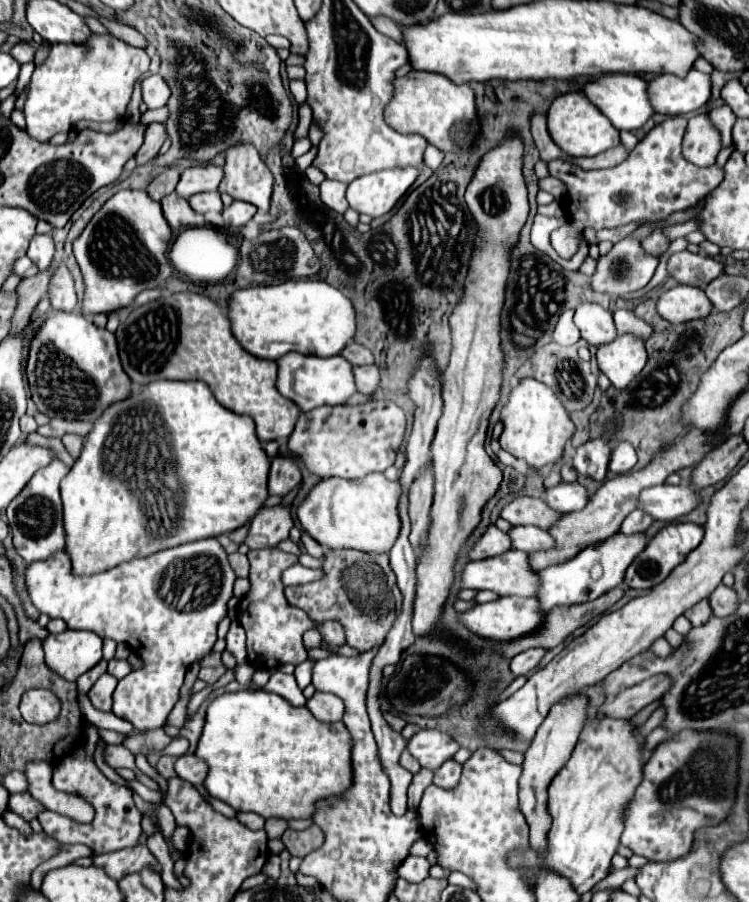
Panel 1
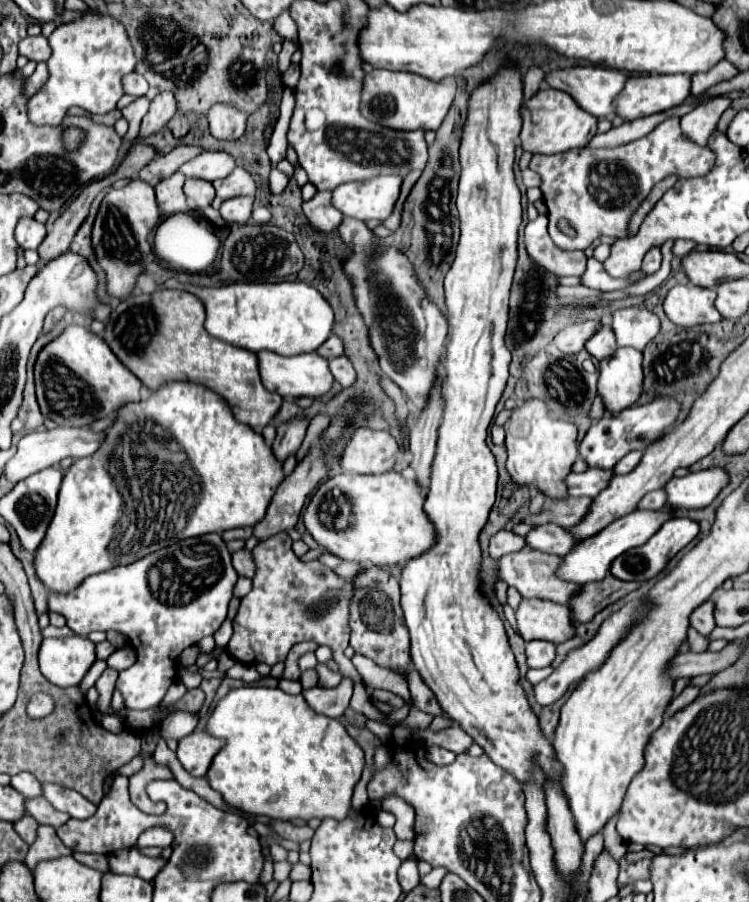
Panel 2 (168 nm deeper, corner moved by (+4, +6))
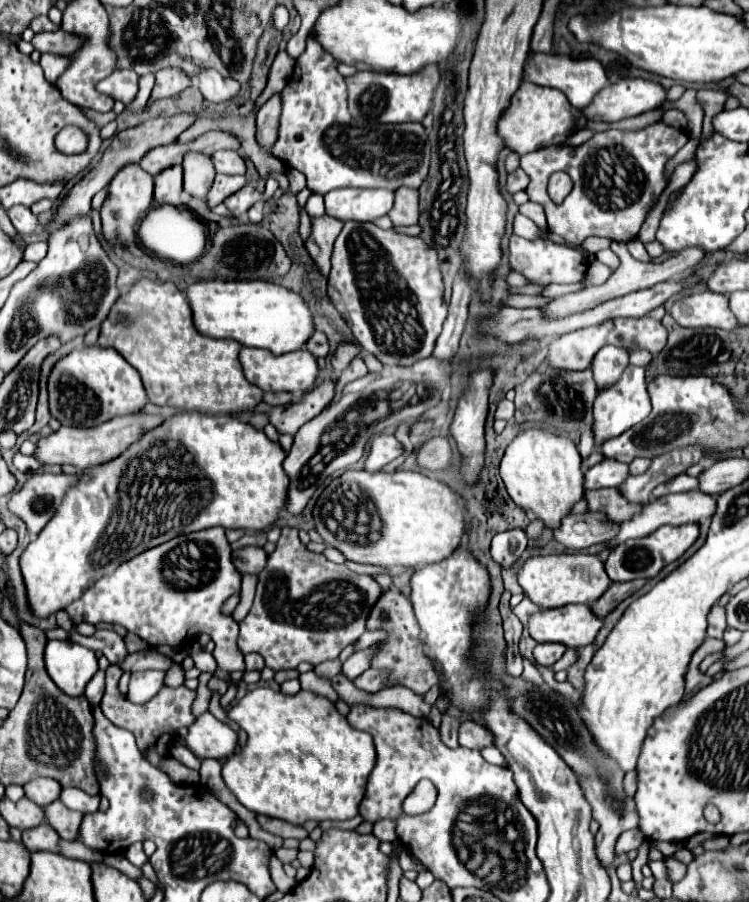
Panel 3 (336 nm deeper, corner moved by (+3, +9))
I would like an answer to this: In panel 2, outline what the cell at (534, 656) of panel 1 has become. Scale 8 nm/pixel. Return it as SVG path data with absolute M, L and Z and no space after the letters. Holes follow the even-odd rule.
M531 640L525 646L525 654L529 668L545 668L555 658L555 644L545 640Z

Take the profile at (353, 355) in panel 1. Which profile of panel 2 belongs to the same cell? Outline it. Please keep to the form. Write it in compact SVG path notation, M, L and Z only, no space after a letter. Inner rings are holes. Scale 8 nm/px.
M331 336L327 342L323 342L323 346L319 346L317 354L323 354L327 360L333 360L333 358L339 358L345 354L345 348L343 348L343 342L339 336Z

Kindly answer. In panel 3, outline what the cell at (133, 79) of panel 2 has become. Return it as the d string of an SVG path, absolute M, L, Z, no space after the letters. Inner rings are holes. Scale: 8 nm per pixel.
M114 69L106 79L96 83L96 89L114 101L128 105L138 93L138 75L132 69Z

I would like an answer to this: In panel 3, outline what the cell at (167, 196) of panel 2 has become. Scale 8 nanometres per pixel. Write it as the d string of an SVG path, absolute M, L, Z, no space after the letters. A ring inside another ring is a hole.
M172 165L154 177L154 203L180 207L182 193L182 167Z

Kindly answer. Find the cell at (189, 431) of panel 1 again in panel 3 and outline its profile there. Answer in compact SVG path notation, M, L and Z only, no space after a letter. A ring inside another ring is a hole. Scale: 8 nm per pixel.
M182 413L166 419L166 423L142 435L124 455L100 467L86 469L80 483L66 493L54 519L24 549L20 571L32 615L44 619L66 609L92 583L112 573L120 563L178 535L216 525L224 529L268 529L278 521L288 499L290 479L282 469L284 459L286 451L270 441L264 431L230 415L206 417L202 413Z

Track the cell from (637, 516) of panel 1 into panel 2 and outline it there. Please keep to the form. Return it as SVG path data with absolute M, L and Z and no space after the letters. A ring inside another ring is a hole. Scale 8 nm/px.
M655 490L655 492L649 492L643 496L643 500L637 504L639 510L661 510L665 506L665 494L663 490Z

